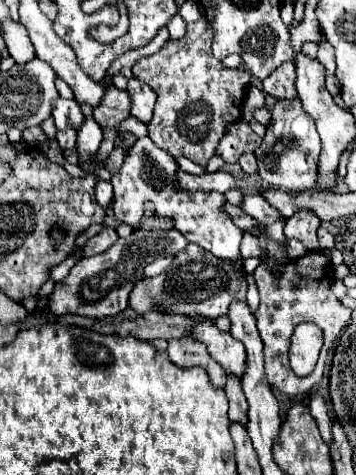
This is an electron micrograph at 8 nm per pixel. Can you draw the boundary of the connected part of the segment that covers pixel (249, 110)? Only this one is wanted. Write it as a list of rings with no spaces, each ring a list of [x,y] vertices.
[[[250,86],[250,88],[246,89],[242,118],[249,122],[253,112],[259,108],[268,108],[268,104],[266,104],[266,94],[264,94],[258,86]]]

